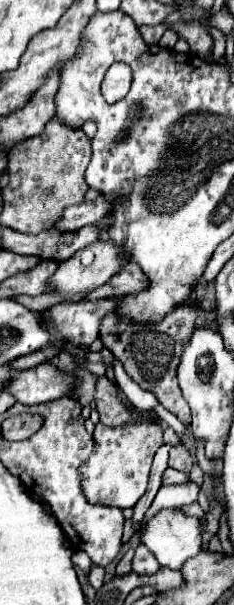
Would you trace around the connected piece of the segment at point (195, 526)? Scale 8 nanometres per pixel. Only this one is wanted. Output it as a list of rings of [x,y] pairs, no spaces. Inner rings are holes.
[[[165,508],[159,510],[151,520],[147,520],[145,528],[141,530],[141,544],[145,544],[161,566],[167,566],[171,570],[179,570],[187,558],[193,558],[201,550],[201,530],[199,530],[199,518],[187,516],[181,510]]]

